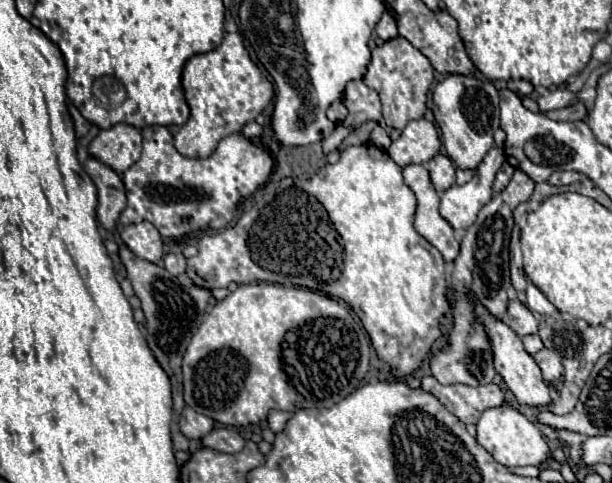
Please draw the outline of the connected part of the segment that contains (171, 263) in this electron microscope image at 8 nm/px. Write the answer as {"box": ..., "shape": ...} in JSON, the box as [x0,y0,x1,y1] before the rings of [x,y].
{"box":[163,254,187,276],"shape":[[[167,254],[167,256],[163,256],[163,264],[165,264],[165,268],[167,268],[169,274],[179,276],[179,274],[185,272],[187,260],[185,260],[183,254]]]}

